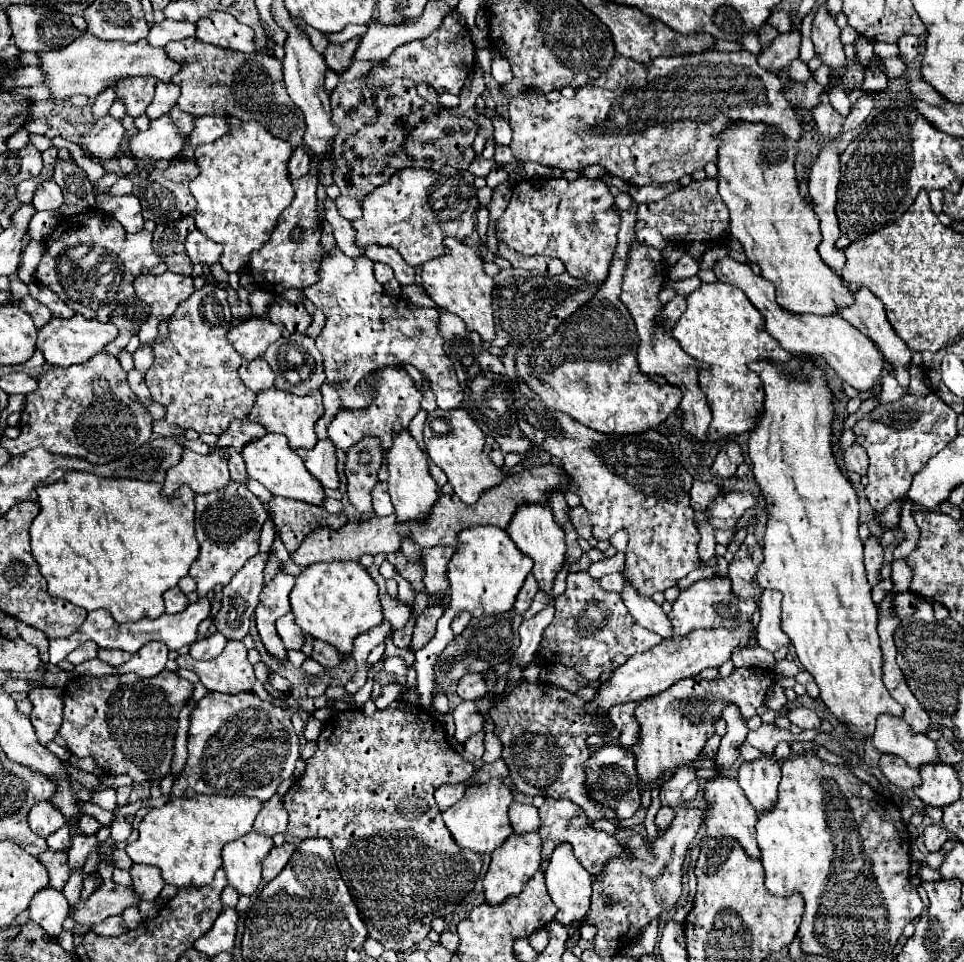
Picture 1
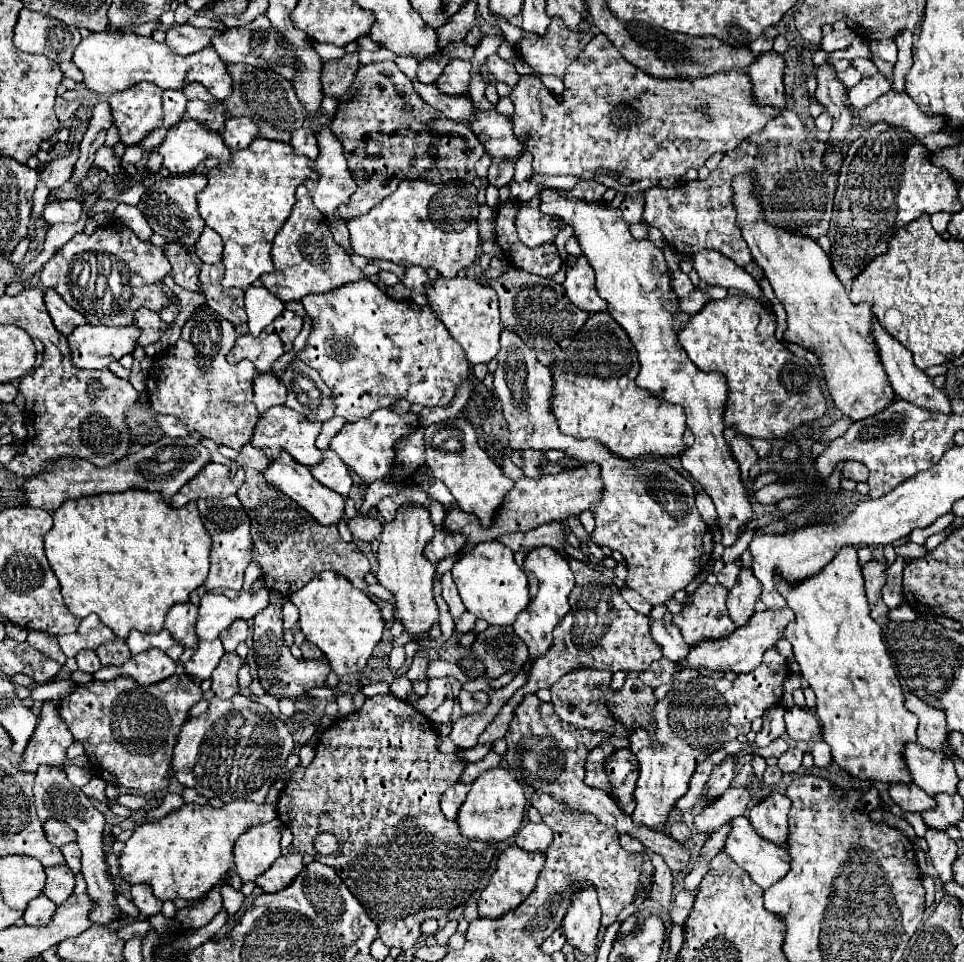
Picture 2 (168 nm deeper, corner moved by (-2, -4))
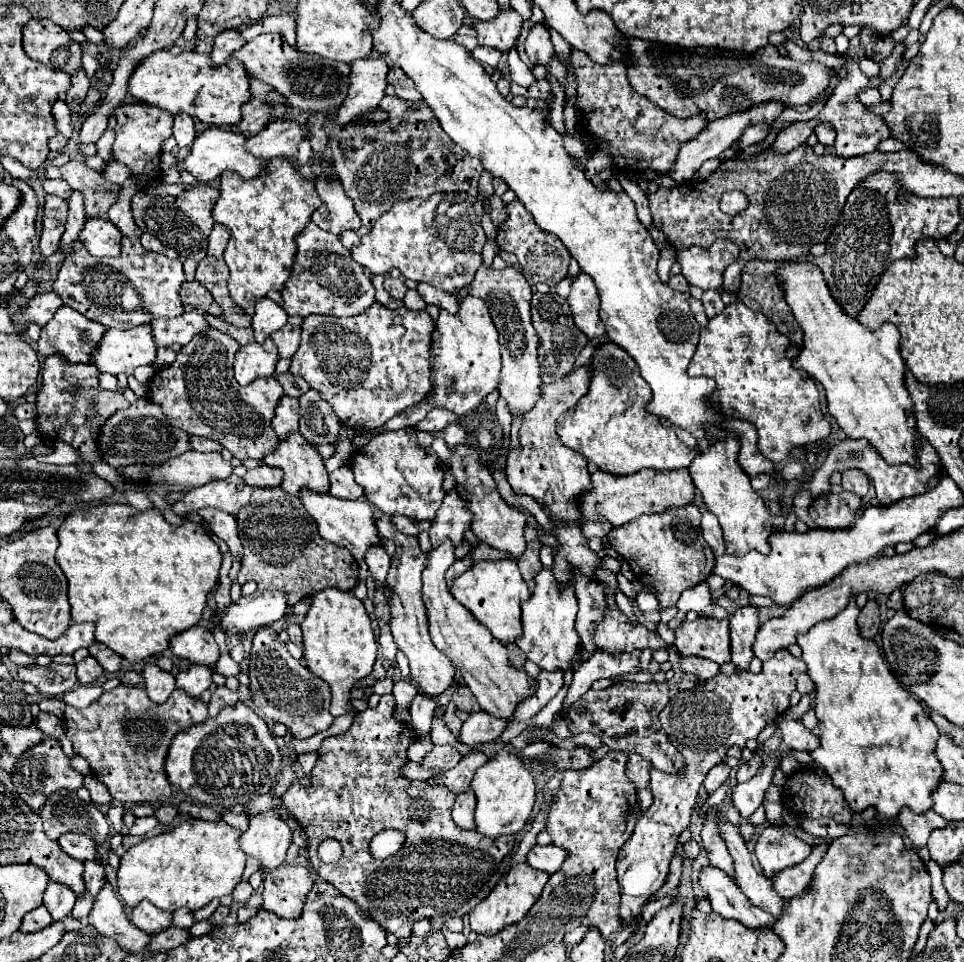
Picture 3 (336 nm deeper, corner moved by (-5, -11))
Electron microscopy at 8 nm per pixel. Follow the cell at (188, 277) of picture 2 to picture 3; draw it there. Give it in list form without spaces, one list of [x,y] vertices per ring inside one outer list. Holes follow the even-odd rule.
[[[184,282],[180,286],[180,298],[182,304],[190,304],[202,312],[220,316],[220,306],[212,300],[212,296],[208,296],[208,290],[200,282]]]

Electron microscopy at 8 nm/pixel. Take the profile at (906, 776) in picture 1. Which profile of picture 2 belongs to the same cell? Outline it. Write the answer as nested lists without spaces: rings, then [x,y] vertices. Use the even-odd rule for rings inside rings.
[[[915,783],[891,785],[889,795],[905,813],[923,813],[937,807],[937,801],[929,797],[923,789],[919,789]]]

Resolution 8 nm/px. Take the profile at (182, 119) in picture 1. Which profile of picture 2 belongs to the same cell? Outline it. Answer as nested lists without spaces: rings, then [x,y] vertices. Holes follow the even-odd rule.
[[[191,99],[187,103],[187,117],[191,117],[215,131],[225,129],[225,121],[227,121],[227,113],[225,113],[223,105],[219,105],[219,103],[211,105],[201,99]]]

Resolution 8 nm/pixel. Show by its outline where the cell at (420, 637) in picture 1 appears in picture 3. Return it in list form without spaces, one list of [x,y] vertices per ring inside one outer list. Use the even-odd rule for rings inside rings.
[[[418,690],[418,694],[412,700],[412,706],[410,706],[410,716],[412,716],[412,728],[416,728],[416,732],[420,736],[430,734],[434,710],[436,710],[436,702]]]

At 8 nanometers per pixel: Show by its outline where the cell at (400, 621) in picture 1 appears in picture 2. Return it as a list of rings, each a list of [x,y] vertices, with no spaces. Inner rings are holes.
[[[245,469],[245,483],[237,491],[237,497],[243,509],[249,513],[251,521],[251,537],[253,537],[253,561],[261,565],[263,585],[275,593],[291,595],[297,593],[303,585],[307,585],[317,573],[329,569],[347,577],[353,587],[367,593],[365,575],[371,565],[367,557],[357,549],[355,543],[345,543],[339,537],[335,525],[319,525],[301,509],[293,499],[285,497],[279,489],[273,489],[261,471]]]

